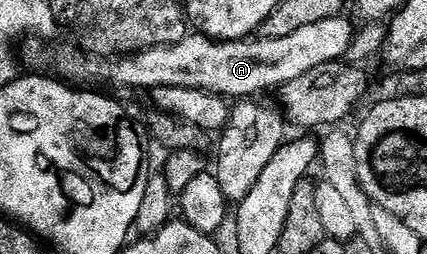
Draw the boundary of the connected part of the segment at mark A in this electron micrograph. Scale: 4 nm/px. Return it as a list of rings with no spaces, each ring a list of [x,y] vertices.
[[[339,17],[336,19],[329,19],[328,21],[315,21],[312,25],[304,25],[304,29],[296,29],[296,33],[291,33],[288,37],[272,37],[271,39],[264,39],[261,37],[251,37],[248,39],[210,39],[206,35],[201,33],[187,34],[186,38],[180,40],[178,43],[173,43],[167,47],[153,47],[147,51],[137,51],[134,55],[123,55],[116,59],[99,59],[96,55],[87,55],[85,51],[79,49],[77,46],[71,45],[71,47],[62,47],[57,51],[54,47],[44,47],[41,40],[31,40],[23,51],[20,51],[26,57],[27,68],[30,69],[46,69],[42,67],[55,67],[59,71],[59,76],[70,79],[107,79],[110,83],[115,83],[118,87],[147,87],[147,89],[153,89],[156,87],[167,87],[168,85],[180,85],[186,89],[200,89],[201,91],[207,91],[208,93],[216,93],[217,95],[225,95],[227,100],[241,101],[247,97],[261,96],[261,91],[270,91],[273,89],[280,89],[288,81],[296,81],[296,77],[301,77],[303,73],[309,73],[312,69],[317,69],[320,65],[328,65],[329,63],[336,63],[344,60],[345,53],[348,51],[348,47],[354,43],[356,34],[356,27],[346,20],[346,17]]]

